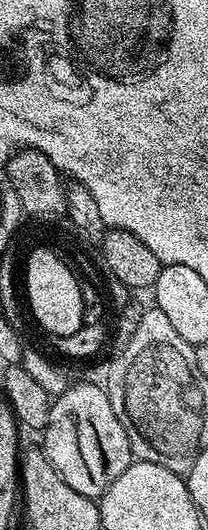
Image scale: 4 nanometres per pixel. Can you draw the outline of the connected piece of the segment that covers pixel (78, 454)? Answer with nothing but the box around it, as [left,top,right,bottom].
[42,387,134,499]

